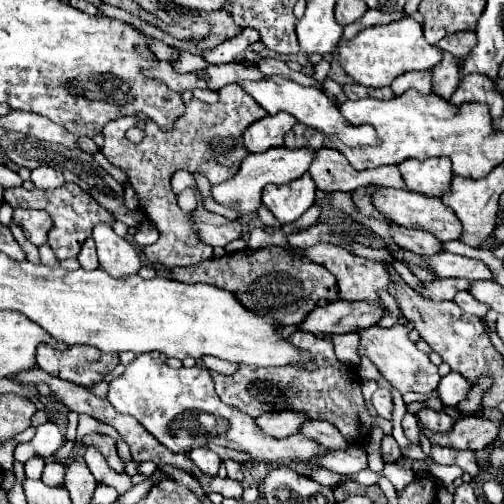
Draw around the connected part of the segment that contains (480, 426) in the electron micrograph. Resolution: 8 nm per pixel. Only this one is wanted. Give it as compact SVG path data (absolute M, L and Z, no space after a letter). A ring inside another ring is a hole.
M466 417L454 425L452 435L434 435L432 443L456 447L456 449L484 449L498 439L500 423L482 417Z

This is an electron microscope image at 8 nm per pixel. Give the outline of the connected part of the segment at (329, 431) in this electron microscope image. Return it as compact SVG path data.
M312 421L312 423L308 423L308 427L304 427L304 431L300 431L300 433L302 433L302 435L308 435L308 437L320 441L320 443L324 443L324 445L330 447L330 449L334 449L334 447L340 449L340 447L358 445L358 443L354 443L354 441L344 439L342 433L340 433L334 425L330 425L328 421Z

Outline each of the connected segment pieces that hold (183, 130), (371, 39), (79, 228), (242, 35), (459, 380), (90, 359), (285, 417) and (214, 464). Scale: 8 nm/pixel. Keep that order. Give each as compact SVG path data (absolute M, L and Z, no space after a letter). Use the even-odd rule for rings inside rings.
M226 85L220 89L220 101L216 105L208 105L204 101L192 99L186 103L184 115L174 123L170 131L160 131L156 123L146 119L146 137L142 143L130 143L126 137L118 137L116 121L106 123L102 135L106 139L102 153L104 157L120 167L128 175L128 183L136 191L140 201L140 209L146 217L156 225L160 231L160 239L144 247L144 255L152 263L162 263L166 267L188 267L200 261L212 259L212 247L200 241L196 227L192 225L190 213L184 213L176 203L176 193L172 191L170 179L176 171L200 173L208 177L212 185L218 185L230 177L234 177L240 169L242 159L248 155L244 147L242 133L258 119L266 117L268 113L240 87L240 85Z
M406 17L396 23L380 25L380 27L368 27L362 29L354 39L344 39L338 43L338 55L342 69L364 87L376 87L376 85L390 85L398 75L408 71L428 71L434 65L440 63L442 51L434 45L428 45L422 27L412 19Z
M64 183L60 189L52 189L52 191L44 191L44 189L24 189L24 187L16 187L16 189L4 189L4 201L8 201L14 209L16 207L28 207L28 205L42 205L40 209L44 209L52 221L54 227L48 235L48 245L54 249L54 253L58 255L58 259L68 259L68 257L76 257L80 253L80 247L86 239L92 237L92 229L98 223L114 223L114 215L100 207L100 203L96 203L96 199L92 195L88 195L86 191L82 191L76 183Z
M242 29L236 37L220 43L216 49L208 51L208 53L204 55L204 59L206 59L208 63L230 63L230 61L234 61L246 47L250 47L250 43L256 43L256 41L260 41L258 31L254 31L254 29Z
M448 373L446 377L442 377L440 385L438 385L438 393L444 405L458 405L460 401L466 399L470 391L470 383L460 375L460 373Z
M40 345L36 353L38 367L48 375L76 383L80 387L94 387L118 363L118 355L108 355L96 347L74 345L66 353L54 353L50 347Z
M270 411L268 415L260 415L260 419L256 419L258 427L264 433L278 437L278 439L284 435L298 433L306 421L308 417L300 411Z
M198 447L198 449L194 449L194 451L188 453L188 455L190 455L190 459L192 459L206 475L216 475L216 473L218 473L220 457L218 457L214 451L210 451L210 449L206 449L206 447Z

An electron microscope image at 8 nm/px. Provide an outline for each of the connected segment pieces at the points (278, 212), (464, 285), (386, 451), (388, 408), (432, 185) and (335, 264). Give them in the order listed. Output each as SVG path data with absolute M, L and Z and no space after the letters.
M304 173L292 183L268 185L262 191L262 203L282 225L294 223L308 207L314 205L314 181L308 173Z
M436 279L420 291L422 297L432 299L432 301L452 301L458 291L470 291L468 279Z
M384 435L384 439L382 439L382 455L386 457L388 463L398 461L402 457L400 447L398 447L398 443L396 443L396 439L392 435Z
M378 389L372 395L372 405L380 417L384 417L388 421L392 419L392 395L388 389Z
M430 157L430 159L406 159L398 165L402 179L412 191L418 191L428 197L442 197L450 191L452 167L448 157Z
M320 243L316 247L306 249L306 257L312 259L314 263L324 265L336 277L338 289L340 289L340 299L348 299L348 301L376 301L378 299L376 291L388 287L388 273L386 273L382 263L370 261L370 259L362 259L362 257L354 257L342 247Z

